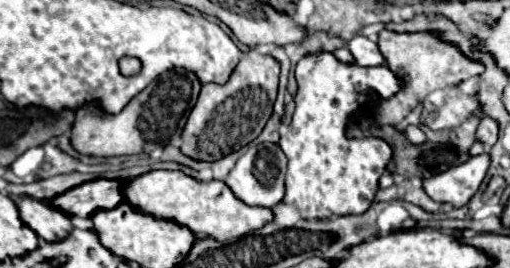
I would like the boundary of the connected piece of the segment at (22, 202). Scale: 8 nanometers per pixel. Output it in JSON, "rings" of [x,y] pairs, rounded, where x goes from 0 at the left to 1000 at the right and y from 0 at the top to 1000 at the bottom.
{"rings":[[[43,728],[35,743],[35,787],[43,825],[90,899],[125,892],[141,862],[137,810],[125,787],[102,772],[94,750],[75,750],[59,728]]]}

